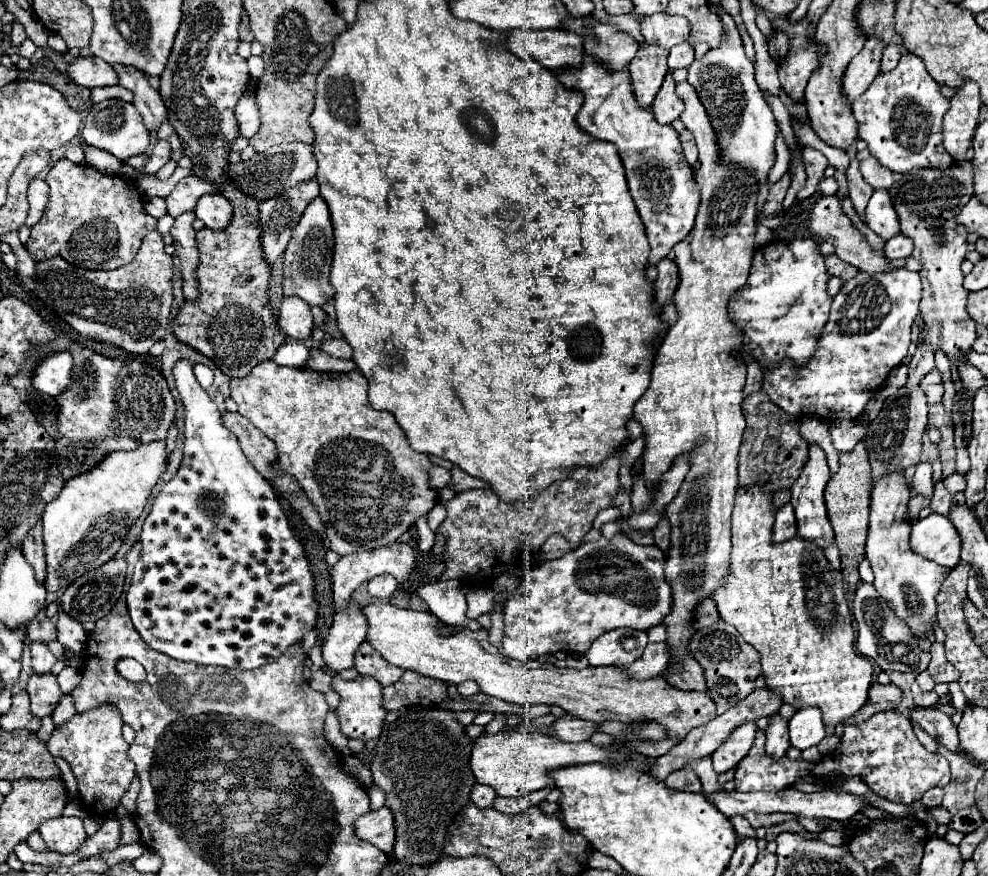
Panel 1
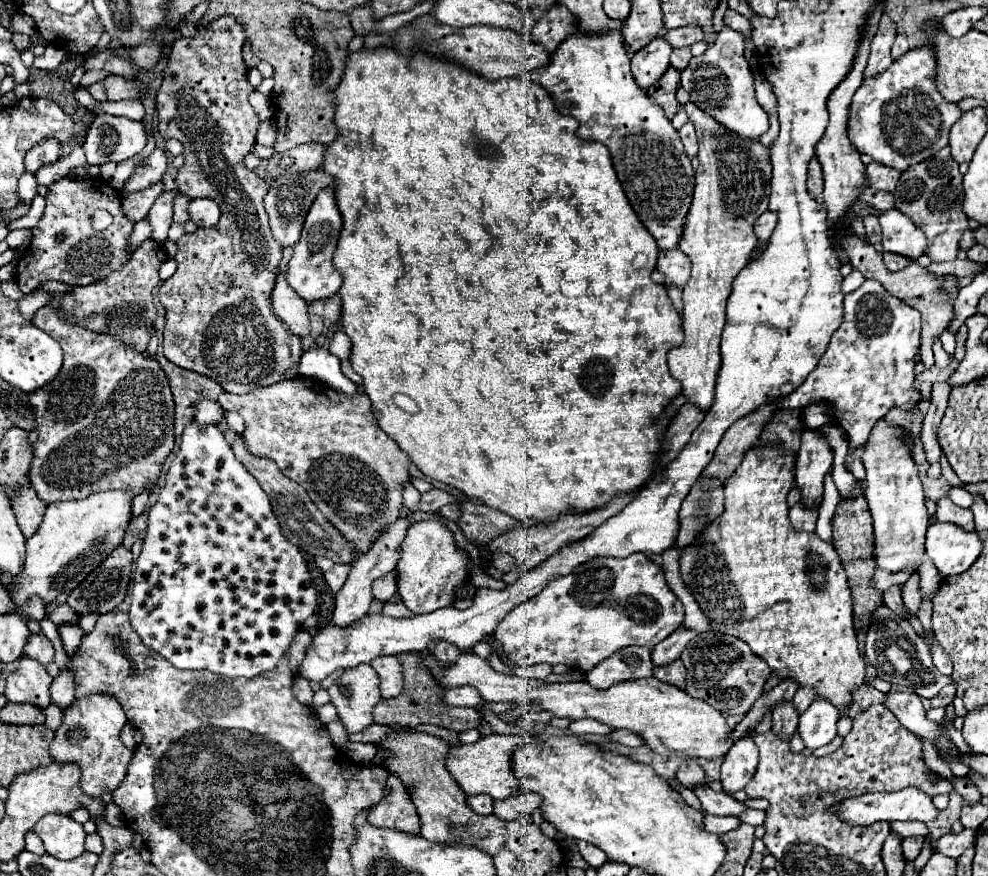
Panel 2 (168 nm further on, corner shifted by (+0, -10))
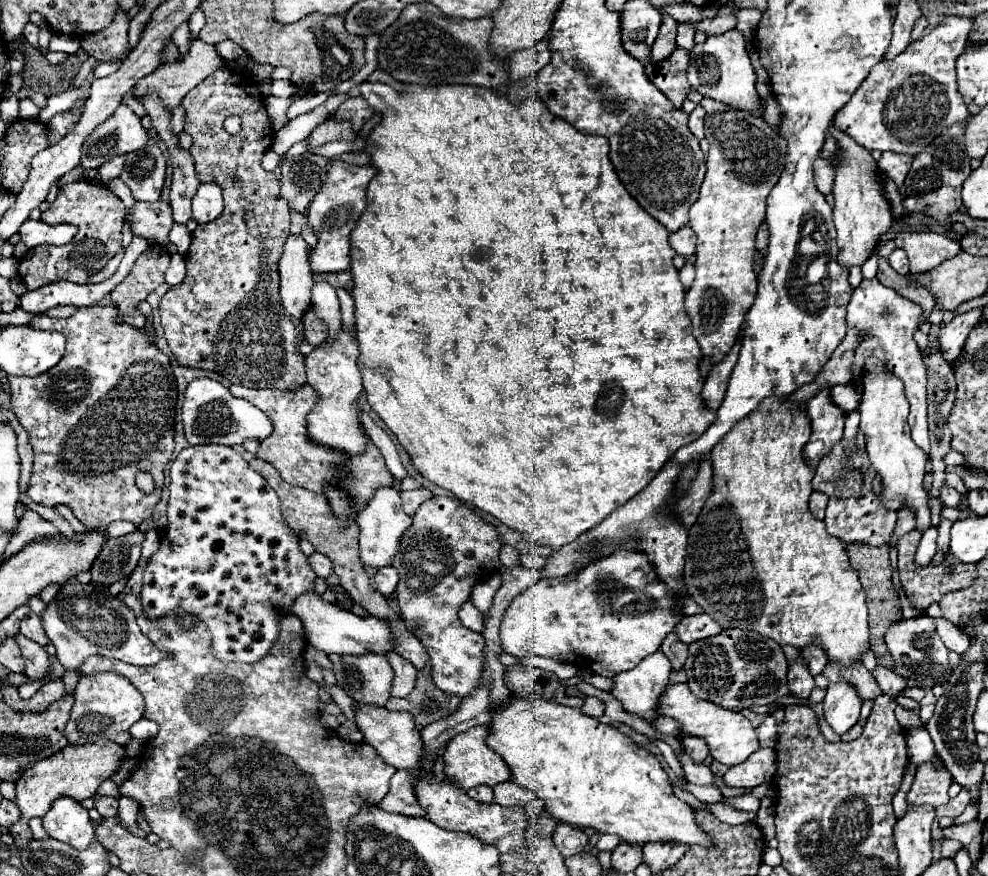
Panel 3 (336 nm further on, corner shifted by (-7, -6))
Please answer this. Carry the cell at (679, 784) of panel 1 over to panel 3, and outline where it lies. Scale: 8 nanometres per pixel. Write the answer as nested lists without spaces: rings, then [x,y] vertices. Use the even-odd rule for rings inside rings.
[[[688,736],[688,738],[682,738],[682,744],[686,746],[686,752],[694,762],[704,762],[704,758],[708,756],[708,744],[704,742],[704,738]]]

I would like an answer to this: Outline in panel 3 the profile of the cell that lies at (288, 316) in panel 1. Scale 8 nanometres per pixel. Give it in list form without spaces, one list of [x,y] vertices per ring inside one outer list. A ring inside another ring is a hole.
[[[288,236],[278,260],[282,304],[290,316],[300,320],[310,306],[314,276],[308,264],[308,246],[302,236]]]

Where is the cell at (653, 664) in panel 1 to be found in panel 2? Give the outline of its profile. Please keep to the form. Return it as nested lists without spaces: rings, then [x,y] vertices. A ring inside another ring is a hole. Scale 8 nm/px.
[[[685,628],[675,630],[675,634],[671,634],[669,638],[665,638],[663,642],[659,642],[653,648],[653,652],[651,652],[653,664],[655,666],[665,666],[665,664],[677,660],[691,638],[695,638],[695,632],[693,630],[685,630]]]

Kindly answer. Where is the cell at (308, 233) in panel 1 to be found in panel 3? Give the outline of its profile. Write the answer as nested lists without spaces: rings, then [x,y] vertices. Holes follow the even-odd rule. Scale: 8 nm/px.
[[[342,160],[328,164],[326,182],[306,210],[308,222],[318,232],[318,246],[310,258],[310,268],[314,274],[342,272],[350,266],[350,232],[366,208],[366,186],[376,172],[378,170],[374,166],[352,166]]]

